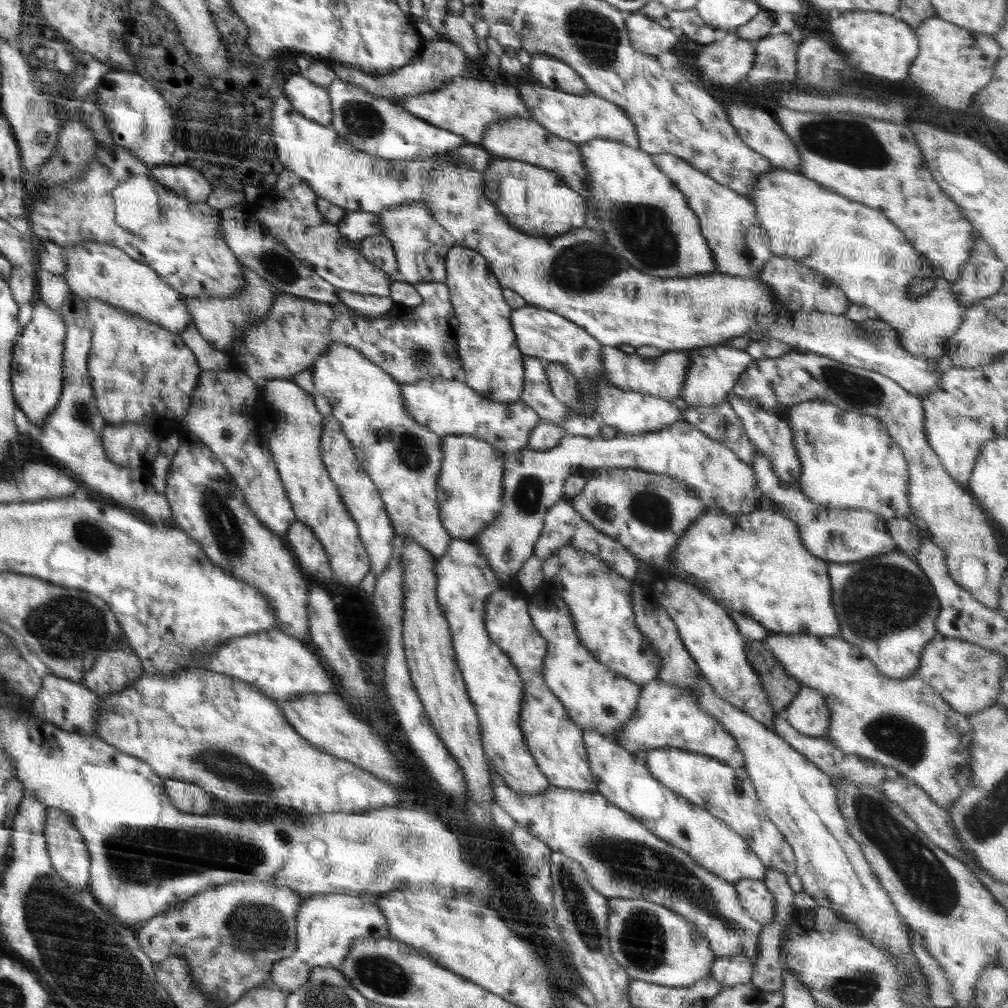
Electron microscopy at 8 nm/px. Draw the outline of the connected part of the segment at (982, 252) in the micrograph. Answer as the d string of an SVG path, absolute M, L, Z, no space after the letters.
M975 231L977 244L960 270L960 278L949 289L964 306L970 307L982 299L994 296L1002 288L1005 265L984 238Z

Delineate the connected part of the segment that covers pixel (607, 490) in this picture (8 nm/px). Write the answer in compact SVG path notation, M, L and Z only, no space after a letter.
M608 467L596 469L586 481L580 494L568 498L574 509L596 529L616 539L624 545L637 559L652 567L662 567L672 561L670 552L682 540L690 524L698 520L708 509L694 495L694 488L680 479L655 472L645 472L634 468Z

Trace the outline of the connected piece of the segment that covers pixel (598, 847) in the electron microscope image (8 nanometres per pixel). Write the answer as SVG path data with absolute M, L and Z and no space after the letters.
M491 770L492 776L492 791L494 792L495 802L498 803L498 806L502 807L502 810L510 816L510 818L514 819L516 824L520 824L522 828L526 828L528 832L532 832L538 840L542 840L545 842L553 852L560 852L564 854L564 856L568 856L568 858L572 858L577 860L584 872L588 876L588 881L592 888L602 894L602 896L608 897L609 899L644 899L659 905L664 906L664 908L668 908L668 910L672 910L677 914L680 914L685 920L688 920L688 923L691 923L693 927L700 932L710 944L710 949L714 952L716 958L718 957L728 957L728 956L746 956L748 959L752 961L752 966L754 966L754 962L756 962L756 952L758 940L763 930L764 926L759 924L756 920L753 920L748 914L745 912L745 909L742 906L742 902L740 902L740 894L738 894L738 890L736 890L734 883L728 882L728 880L724 880L724 878L720 878L716 873L710 872L706 870L706 868L702 868L691 856L688 856L686 852L684 852L680 848L676 848L672 846L669 842L658 838L655 834L652 834L637 818L634 818L632 815L629 815L625 810L610 804L604 796L600 793L592 793L592 792L584 792L577 791L572 789L558 789L556 787L549 787L545 790L545 792L538 794L524 794L518 793L518 791L514 791L514 789L510 789L508 787L508 783L502 779L500 774L493 772Z

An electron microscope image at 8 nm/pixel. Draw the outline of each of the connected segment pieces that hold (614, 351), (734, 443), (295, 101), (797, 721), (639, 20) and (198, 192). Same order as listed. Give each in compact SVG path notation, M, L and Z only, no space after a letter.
M602 345L604 377L612 385L622 390L641 392L671 401L672 398L680 396L680 392L682 392L684 382L686 382L686 374L690 368L690 352L696 350L698 347L665 351L663 356L656 357L656 359L642 359L636 353L628 354L619 347Z
M730 401L714 406L680 408L682 420L689 422L719 444L731 449L749 466L753 464L753 448Z
M292 75L282 88L285 98L304 118L324 126L332 120L331 99L326 88L314 84L304 75Z
M802 686L796 698L783 715L797 731L813 737L822 737L830 728L832 712L824 701L824 695L814 688Z
M637 12L626 15L625 26L632 46L637 51L659 57L665 52L674 52L679 33L662 28L656 21Z
M176 165L150 167L150 176L168 190L191 201L205 202L212 194L212 185L195 168Z

